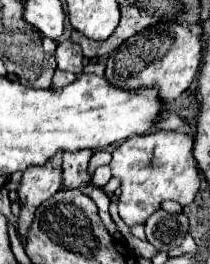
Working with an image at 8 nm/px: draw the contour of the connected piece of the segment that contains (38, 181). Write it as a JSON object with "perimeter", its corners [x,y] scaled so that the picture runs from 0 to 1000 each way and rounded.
{"perimeter":[[[267,587],[200,633],[143,633],[143,648],[124,648],[95,678],[86,761],[105,792],[86,822],[86,883],[105,913],[124,913],[124,883],[162,837],[162,799],[286,716],[286,617],[295,587]]]}

